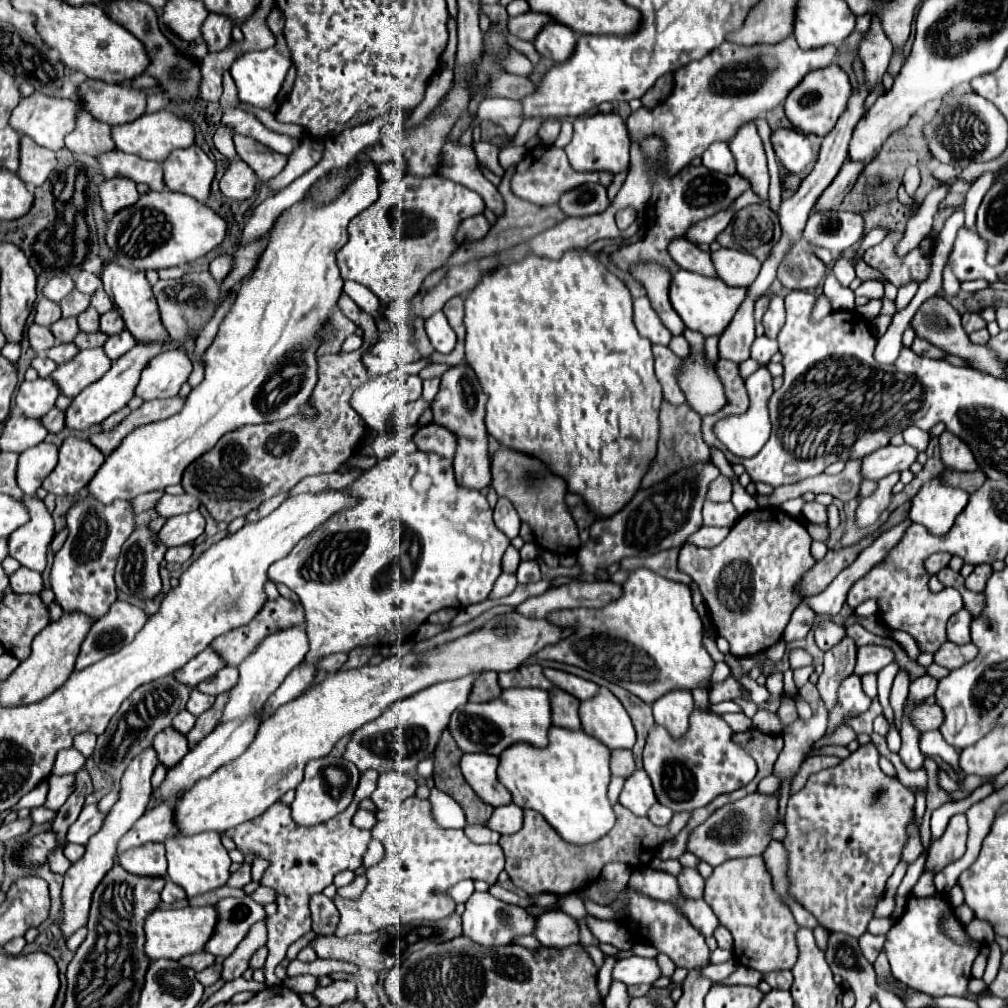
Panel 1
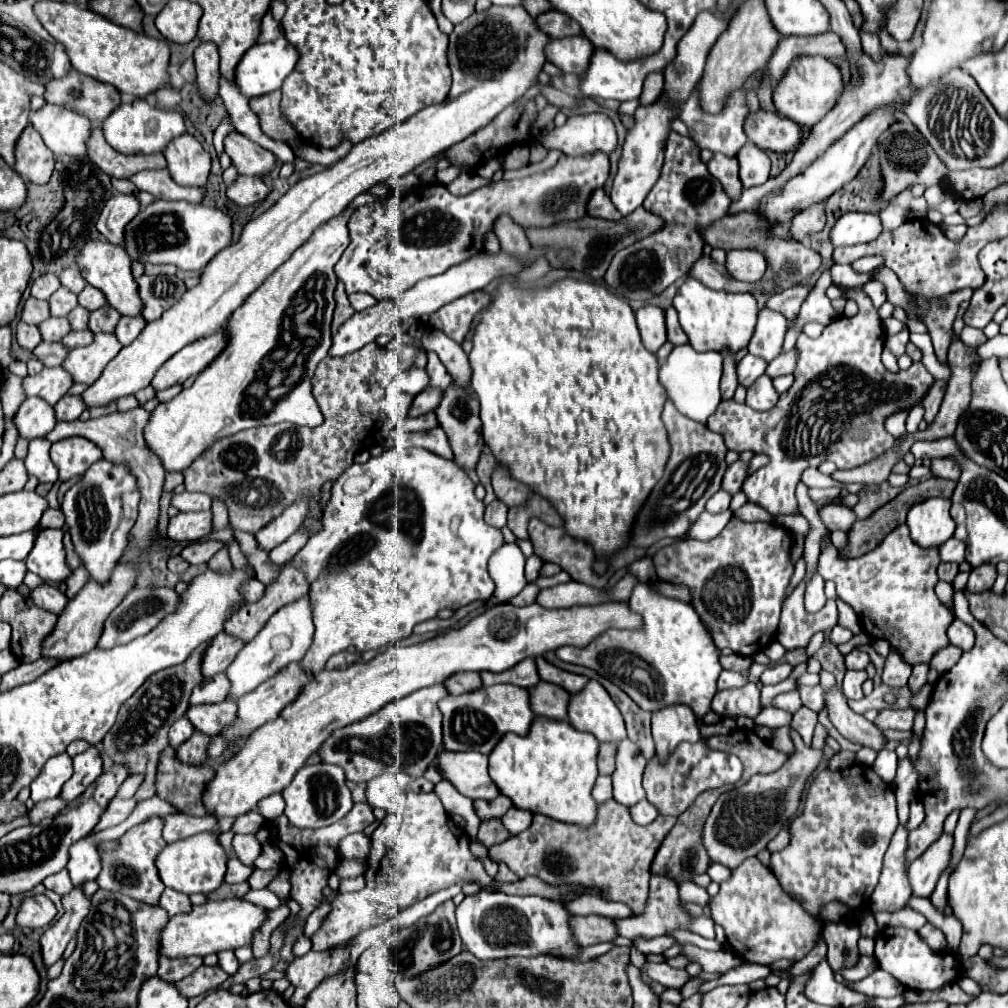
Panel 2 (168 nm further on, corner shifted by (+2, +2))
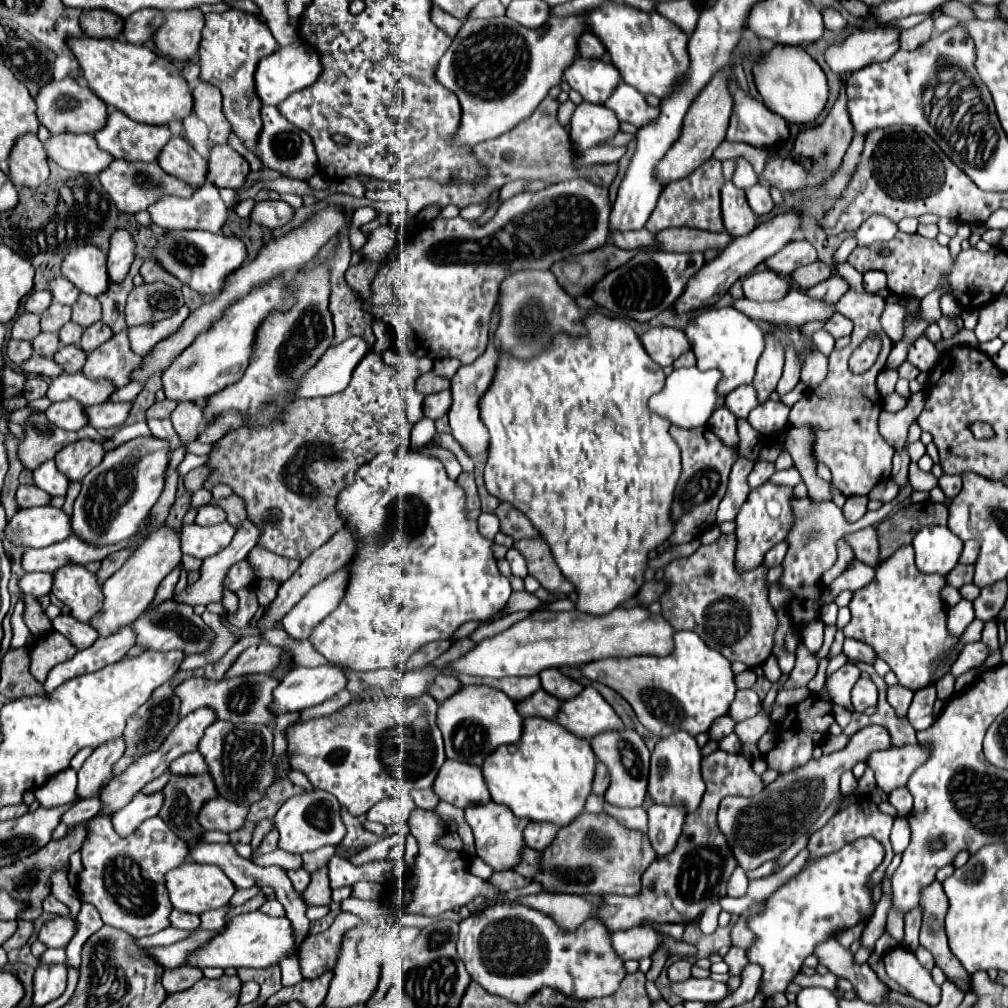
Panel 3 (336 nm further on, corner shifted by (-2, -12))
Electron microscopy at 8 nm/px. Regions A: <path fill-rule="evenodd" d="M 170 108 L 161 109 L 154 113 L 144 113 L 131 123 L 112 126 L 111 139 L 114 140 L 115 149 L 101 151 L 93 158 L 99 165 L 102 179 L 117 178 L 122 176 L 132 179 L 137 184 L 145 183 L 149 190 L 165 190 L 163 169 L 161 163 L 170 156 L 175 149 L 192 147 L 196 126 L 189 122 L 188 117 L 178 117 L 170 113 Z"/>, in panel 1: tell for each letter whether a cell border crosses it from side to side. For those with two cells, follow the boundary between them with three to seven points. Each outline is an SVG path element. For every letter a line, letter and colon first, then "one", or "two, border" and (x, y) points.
A: two, border (115, 148), (138, 156), (160, 164)

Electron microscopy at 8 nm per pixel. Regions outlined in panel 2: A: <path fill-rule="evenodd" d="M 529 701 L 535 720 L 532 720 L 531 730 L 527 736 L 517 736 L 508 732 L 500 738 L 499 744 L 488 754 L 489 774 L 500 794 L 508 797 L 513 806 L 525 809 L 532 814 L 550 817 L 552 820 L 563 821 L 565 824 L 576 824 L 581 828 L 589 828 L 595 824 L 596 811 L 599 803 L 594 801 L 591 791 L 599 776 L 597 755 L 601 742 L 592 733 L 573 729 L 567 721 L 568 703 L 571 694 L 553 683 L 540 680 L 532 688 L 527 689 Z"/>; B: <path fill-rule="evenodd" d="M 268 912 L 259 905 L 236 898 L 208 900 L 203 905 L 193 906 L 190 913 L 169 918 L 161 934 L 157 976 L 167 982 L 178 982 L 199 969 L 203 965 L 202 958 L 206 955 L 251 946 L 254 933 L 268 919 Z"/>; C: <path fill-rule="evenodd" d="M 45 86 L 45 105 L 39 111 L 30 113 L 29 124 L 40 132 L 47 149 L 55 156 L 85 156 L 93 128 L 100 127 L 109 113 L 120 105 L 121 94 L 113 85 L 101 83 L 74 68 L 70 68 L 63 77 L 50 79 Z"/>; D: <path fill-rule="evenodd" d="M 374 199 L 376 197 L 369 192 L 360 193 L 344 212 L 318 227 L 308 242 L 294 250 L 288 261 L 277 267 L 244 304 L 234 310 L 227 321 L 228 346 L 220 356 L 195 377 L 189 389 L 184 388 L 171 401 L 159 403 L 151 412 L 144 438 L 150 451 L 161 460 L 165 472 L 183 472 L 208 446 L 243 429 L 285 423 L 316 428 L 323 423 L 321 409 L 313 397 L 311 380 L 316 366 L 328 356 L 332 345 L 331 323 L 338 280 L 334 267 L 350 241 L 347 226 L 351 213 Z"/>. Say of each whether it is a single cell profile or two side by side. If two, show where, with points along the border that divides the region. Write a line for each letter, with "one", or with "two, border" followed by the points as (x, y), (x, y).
A: two, border (535, 715), (539, 714), (550, 719), (566, 720)
B: two, border (161, 955), (172, 957), (198, 955), (201, 958)
C: two, border (45, 103), (59, 104), (63, 108), (79, 112), (94, 126)
D: one

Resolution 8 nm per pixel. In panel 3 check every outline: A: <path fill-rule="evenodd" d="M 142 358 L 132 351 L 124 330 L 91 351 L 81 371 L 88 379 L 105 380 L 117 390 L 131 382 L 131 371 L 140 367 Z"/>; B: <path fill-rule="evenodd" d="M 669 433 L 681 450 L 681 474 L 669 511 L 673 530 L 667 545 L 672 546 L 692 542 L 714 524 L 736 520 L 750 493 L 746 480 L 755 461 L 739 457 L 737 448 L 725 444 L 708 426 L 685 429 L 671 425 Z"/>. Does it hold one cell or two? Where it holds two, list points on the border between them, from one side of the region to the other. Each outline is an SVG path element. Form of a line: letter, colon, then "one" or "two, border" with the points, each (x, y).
A: one
B: two, border (738, 456), (727, 475), (727, 487), (714, 516), (716, 523)

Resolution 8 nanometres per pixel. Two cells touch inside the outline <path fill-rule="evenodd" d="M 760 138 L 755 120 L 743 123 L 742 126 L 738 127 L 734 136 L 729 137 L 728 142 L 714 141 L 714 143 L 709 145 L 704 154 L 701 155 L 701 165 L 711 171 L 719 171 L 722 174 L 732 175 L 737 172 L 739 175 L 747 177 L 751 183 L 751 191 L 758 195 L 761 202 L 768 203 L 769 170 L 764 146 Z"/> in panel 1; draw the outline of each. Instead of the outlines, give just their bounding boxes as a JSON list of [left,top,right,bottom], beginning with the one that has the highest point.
[[727,121,769,203],[701,141,737,175]]

